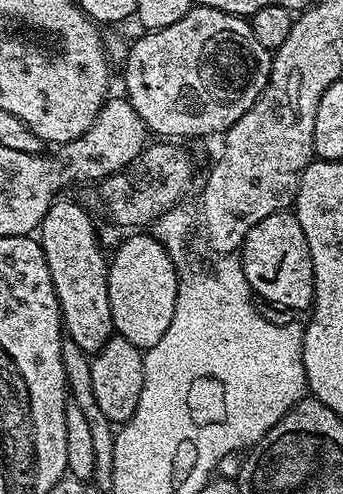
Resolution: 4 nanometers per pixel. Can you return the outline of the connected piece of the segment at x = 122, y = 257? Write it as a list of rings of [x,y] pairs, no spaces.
[[[131,234],[109,260],[109,310],[113,314],[114,331],[124,336],[133,346],[146,350],[157,346],[169,322],[179,293],[180,273],[175,273],[176,261],[154,235]]]

